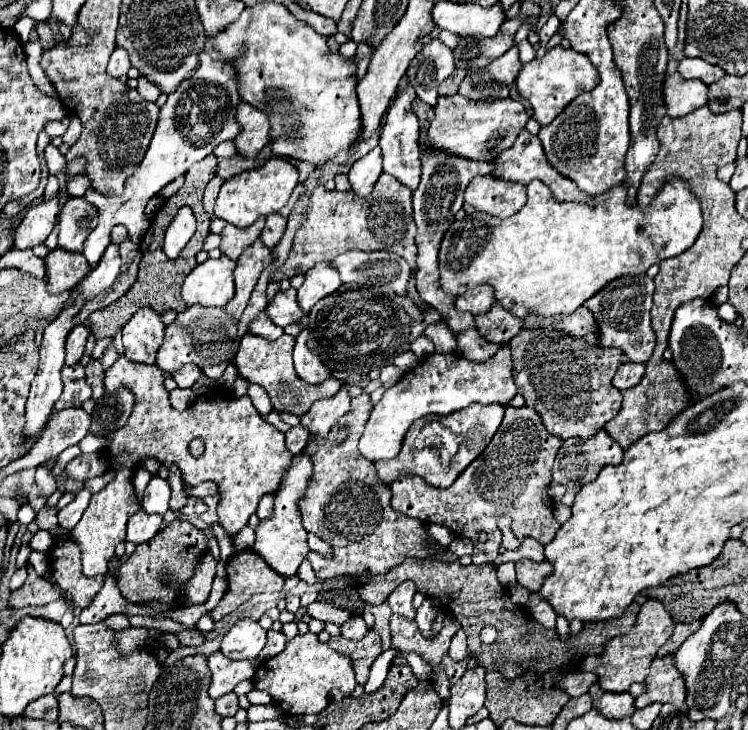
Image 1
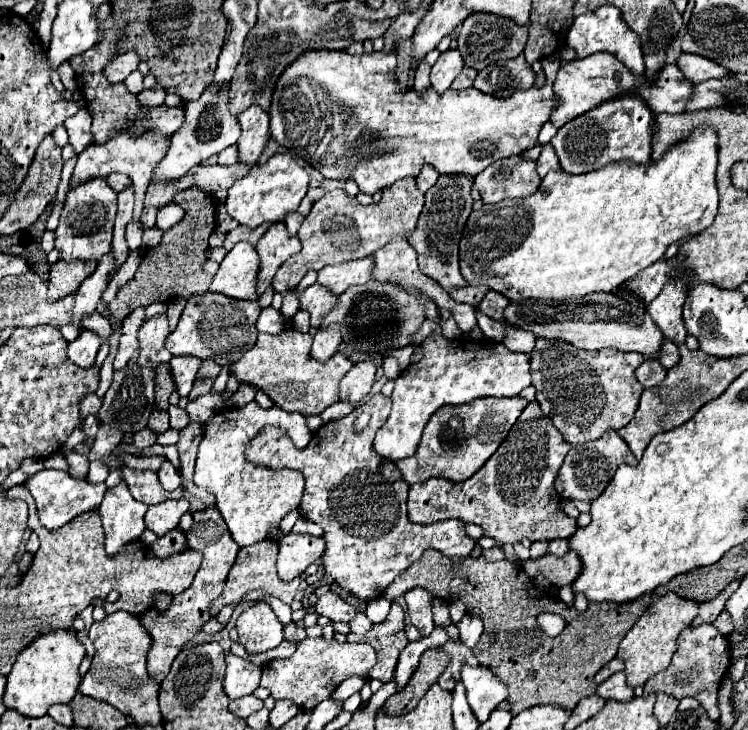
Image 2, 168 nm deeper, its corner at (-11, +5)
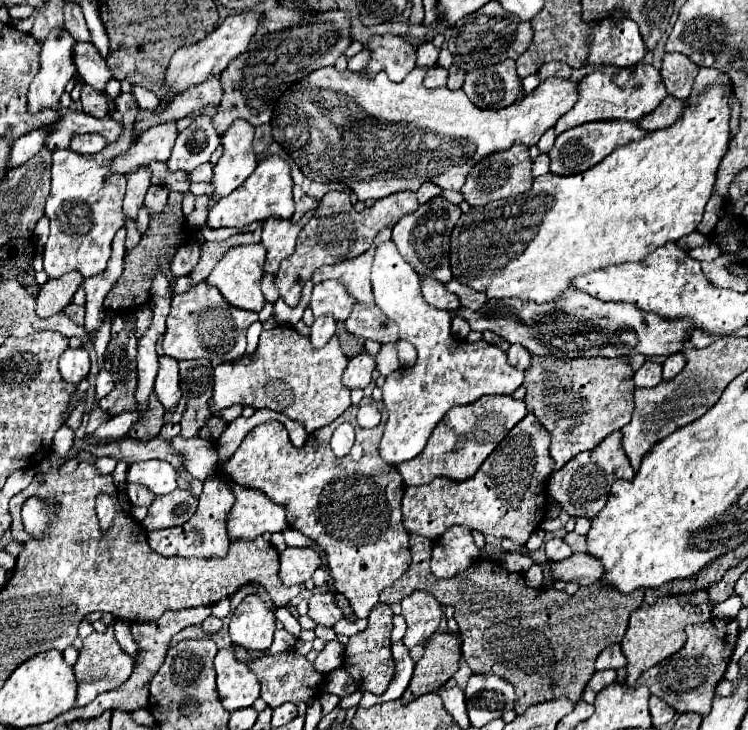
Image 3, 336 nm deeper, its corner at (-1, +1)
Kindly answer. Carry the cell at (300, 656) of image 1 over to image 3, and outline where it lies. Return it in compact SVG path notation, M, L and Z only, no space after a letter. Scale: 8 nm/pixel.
M293 652L257 658L257 660L249 662L247 666L259 678L259 682L261 682L261 698L267 702L269 708L277 708L279 704L285 704L285 702L291 702L291 704L305 702L307 704L309 700L313 700L315 690L319 692L321 682L325 678L323 672L315 670L313 662L309 662L305 656L299 656L299 654L293 654Z

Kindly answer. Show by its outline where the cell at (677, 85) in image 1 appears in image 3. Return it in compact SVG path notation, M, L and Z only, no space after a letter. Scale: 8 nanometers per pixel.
M635 64L629 68L619 68L619 66L599 66L591 74L583 76L577 82L577 104L561 116L555 124L555 132L561 134L569 128L575 128L585 122L593 120L631 120L639 122L647 114L651 114L663 100L667 98L665 84L661 80L661 72L653 68L651 64Z

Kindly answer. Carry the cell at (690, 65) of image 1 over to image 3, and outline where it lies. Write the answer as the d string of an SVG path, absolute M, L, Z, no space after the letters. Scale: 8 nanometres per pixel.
M665 54L663 56L663 66L661 66L661 76L665 82L665 88L671 96L677 96L681 100L689 98L689 92L693 88L695 76L699 72L699 66L693 64L687 56L683 54Z

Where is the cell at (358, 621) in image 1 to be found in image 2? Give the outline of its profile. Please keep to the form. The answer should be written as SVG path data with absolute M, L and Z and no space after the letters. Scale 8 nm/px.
M357 614L351 622L349 622L349 626L351 626L351 632L355 632L355 634L367 634L369 630L371 630L371 620L365 616L365 614Z

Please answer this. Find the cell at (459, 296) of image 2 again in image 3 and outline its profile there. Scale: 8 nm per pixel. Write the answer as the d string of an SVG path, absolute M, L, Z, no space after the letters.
M425 276L421 280L421 292L423 292L423 298L427 300L427 304L439 308L439 310L447 310L447 312L455 312L461 302L457 300L457 296L453 296L445 284L441 284L439 280L435 280L433 276Z

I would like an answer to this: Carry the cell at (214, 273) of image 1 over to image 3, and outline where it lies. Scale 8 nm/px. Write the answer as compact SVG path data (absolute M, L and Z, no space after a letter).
M249 244L249 246L233 246L213 268L209 278L205 280L209 286L219 288L223 298L243 310L259 312L265 304L265 298L261 294L259 280L263 276L263 262L265 262L265 248L261 244Z

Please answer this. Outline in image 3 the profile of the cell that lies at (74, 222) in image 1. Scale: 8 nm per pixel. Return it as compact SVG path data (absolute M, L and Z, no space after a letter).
M137 104L123 116L125 132L123 136L105 146L93 156L81 156L73 150L55 150L53 152L53 180L51 194L47 198L45 214L51 220L51 234L45 244L45 272L49 278L59 278L65 272L79 270L85 278L105 270L111 256L111 240L115 232L123 226L121 202L125 196L125 176L113 174L107 168L107 162L123 154L131 144L131 126L137 116Z

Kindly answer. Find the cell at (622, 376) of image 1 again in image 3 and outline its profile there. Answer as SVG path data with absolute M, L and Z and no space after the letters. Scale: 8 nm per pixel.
M647 360L637 372L635 372L635 386L643 386L643 388L651 388L657 386L663 380L661 376L661 364Z

